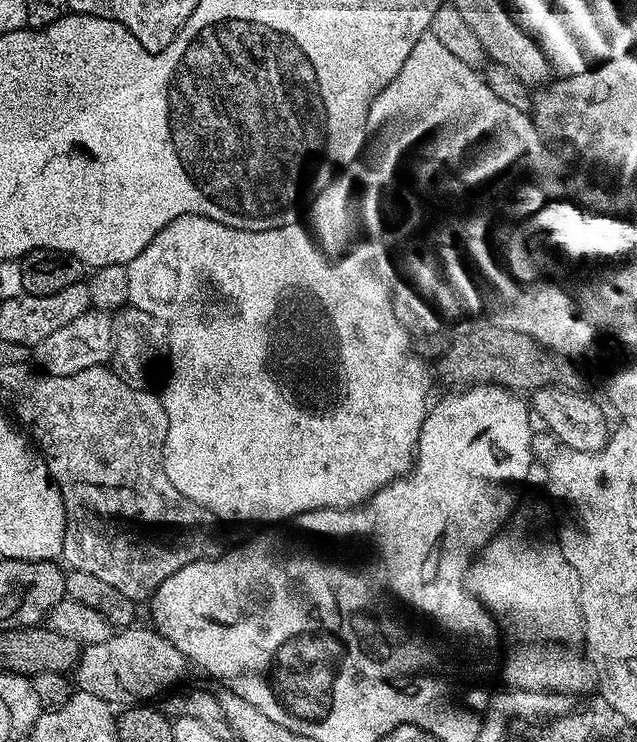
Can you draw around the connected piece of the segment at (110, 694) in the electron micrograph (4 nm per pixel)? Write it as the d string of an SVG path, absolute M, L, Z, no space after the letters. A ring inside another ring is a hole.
M140 627L121 628L113 631L106 642L83 645L80 661L74 669L75 687L113 706L136 706L141 702L152 702L155 696L163 697L169 690L175 689L184 671L190 668L190 661L182 654L182 650L178 650L178 646L171 644L155 627Z

